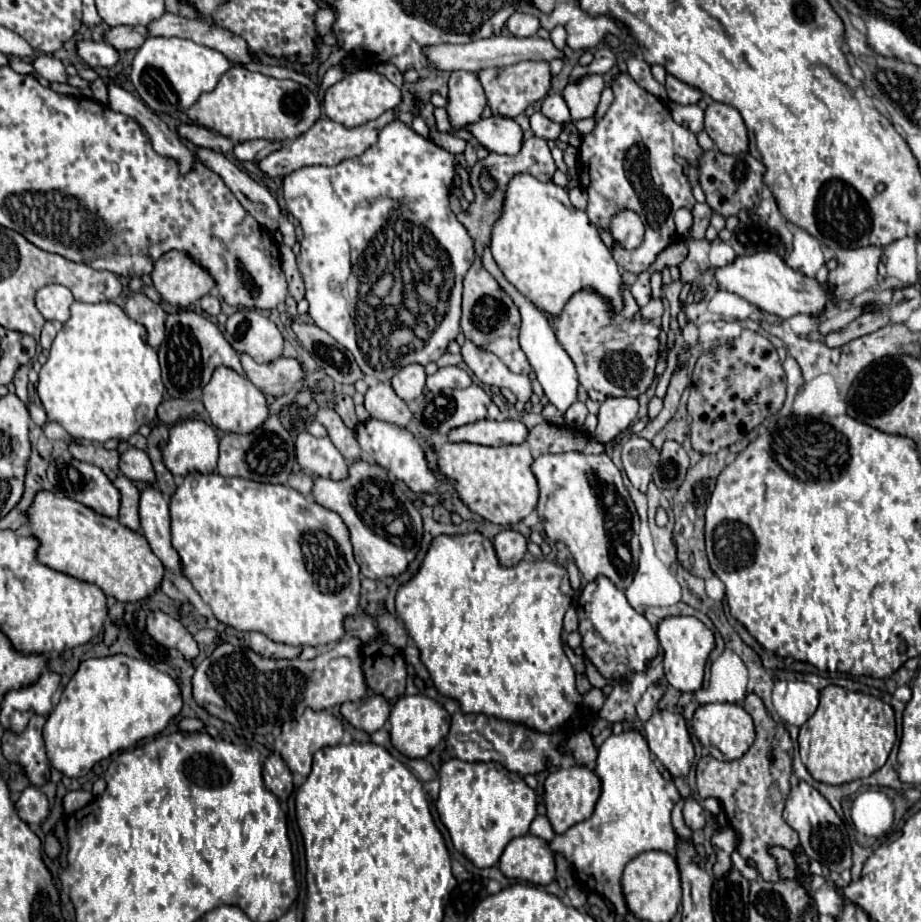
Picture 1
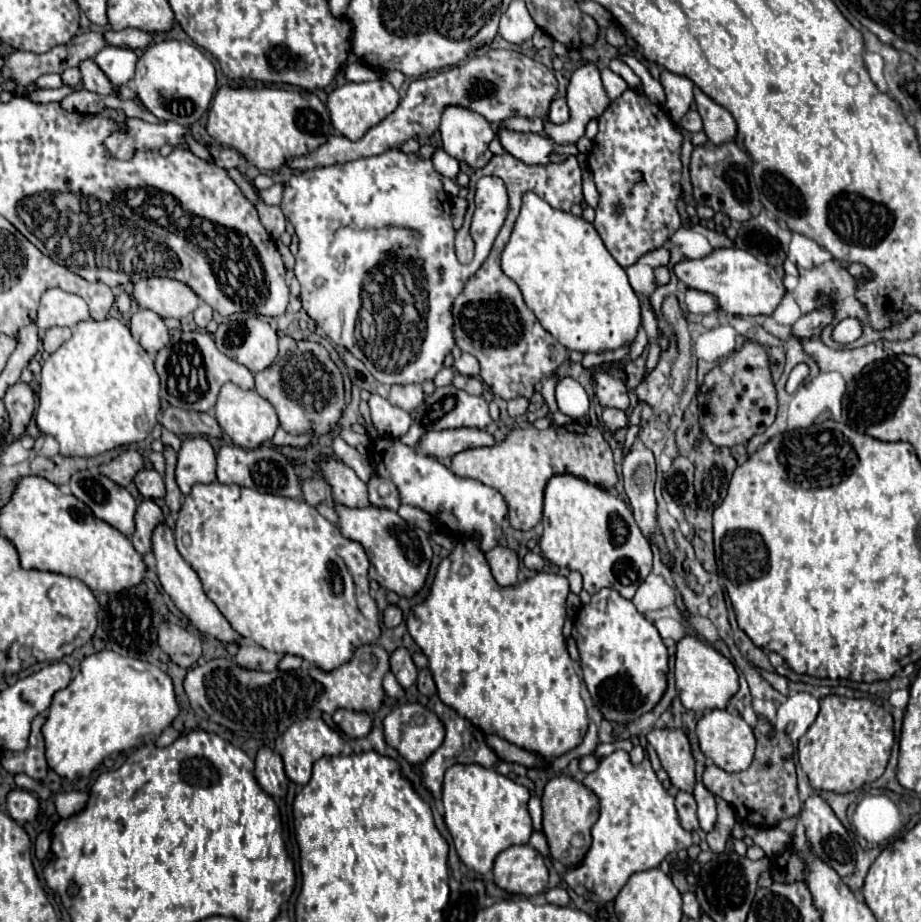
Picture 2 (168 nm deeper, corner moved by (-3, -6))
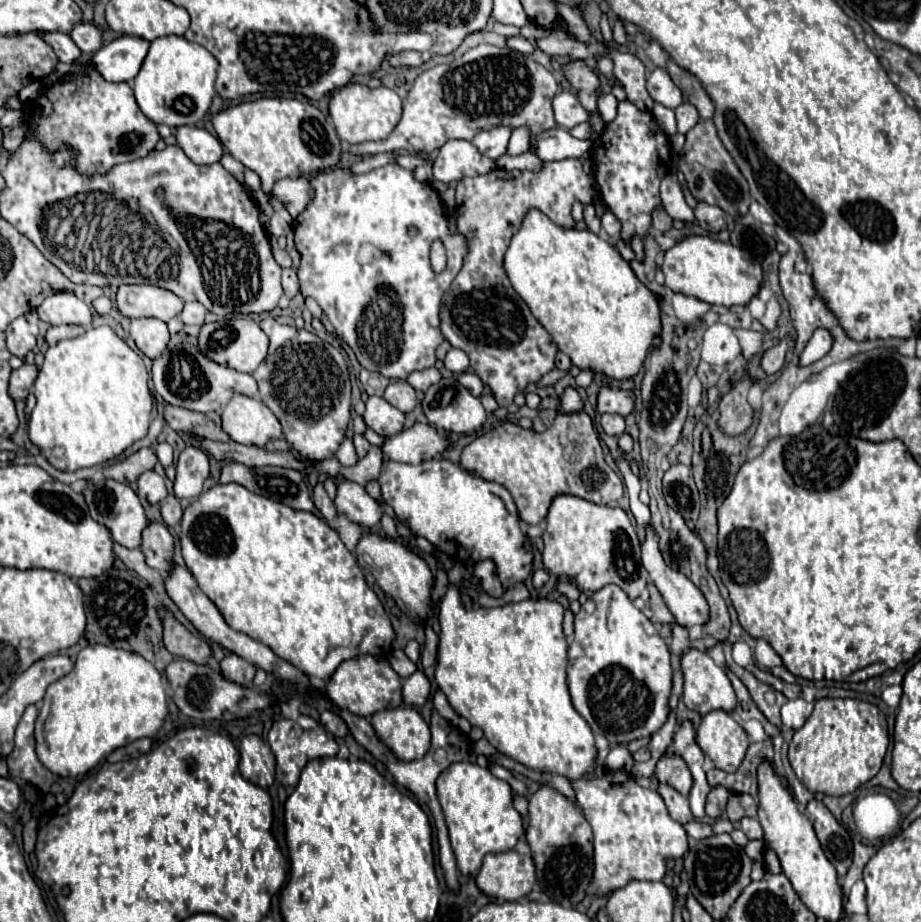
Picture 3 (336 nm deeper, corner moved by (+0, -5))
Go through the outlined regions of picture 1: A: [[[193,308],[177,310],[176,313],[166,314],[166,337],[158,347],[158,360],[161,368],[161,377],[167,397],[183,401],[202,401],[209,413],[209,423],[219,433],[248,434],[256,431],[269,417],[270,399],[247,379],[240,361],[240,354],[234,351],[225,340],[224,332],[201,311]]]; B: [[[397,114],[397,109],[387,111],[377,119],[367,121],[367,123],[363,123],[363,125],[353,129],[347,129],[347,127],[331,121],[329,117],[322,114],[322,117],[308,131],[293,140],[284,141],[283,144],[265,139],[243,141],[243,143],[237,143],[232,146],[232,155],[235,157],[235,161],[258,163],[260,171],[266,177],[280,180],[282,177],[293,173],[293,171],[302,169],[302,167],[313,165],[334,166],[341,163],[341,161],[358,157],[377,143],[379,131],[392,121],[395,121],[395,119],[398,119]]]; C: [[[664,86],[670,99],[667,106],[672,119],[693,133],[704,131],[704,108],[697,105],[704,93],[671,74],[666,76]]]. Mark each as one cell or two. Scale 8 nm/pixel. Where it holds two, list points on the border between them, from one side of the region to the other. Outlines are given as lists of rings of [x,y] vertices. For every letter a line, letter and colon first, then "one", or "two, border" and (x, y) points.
A: two, border (244, 374), (240, 374), (227, 366), (219, 366), (202, 389), (202, 400)
B: two, border (282, 144), (270, 152), (257, 162)
C: two, border (670, 102), (683, 104), (696, 104)

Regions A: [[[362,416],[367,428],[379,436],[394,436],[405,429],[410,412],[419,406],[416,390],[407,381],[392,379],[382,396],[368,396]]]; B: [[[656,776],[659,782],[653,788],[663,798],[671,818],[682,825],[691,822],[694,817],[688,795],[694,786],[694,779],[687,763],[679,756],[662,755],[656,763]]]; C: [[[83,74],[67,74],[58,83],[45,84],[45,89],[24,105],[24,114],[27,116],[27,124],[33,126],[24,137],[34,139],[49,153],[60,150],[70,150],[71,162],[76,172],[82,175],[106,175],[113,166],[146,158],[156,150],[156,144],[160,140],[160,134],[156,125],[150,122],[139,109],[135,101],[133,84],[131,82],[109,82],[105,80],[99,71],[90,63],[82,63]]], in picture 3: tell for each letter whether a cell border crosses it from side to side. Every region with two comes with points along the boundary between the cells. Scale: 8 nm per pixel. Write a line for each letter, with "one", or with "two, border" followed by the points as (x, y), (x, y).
A: two, border (381, 396), (394, 405), (407, 416)
B: two, border (659, 782), (662, 781), (671, 785), (687, 797)
C: one

